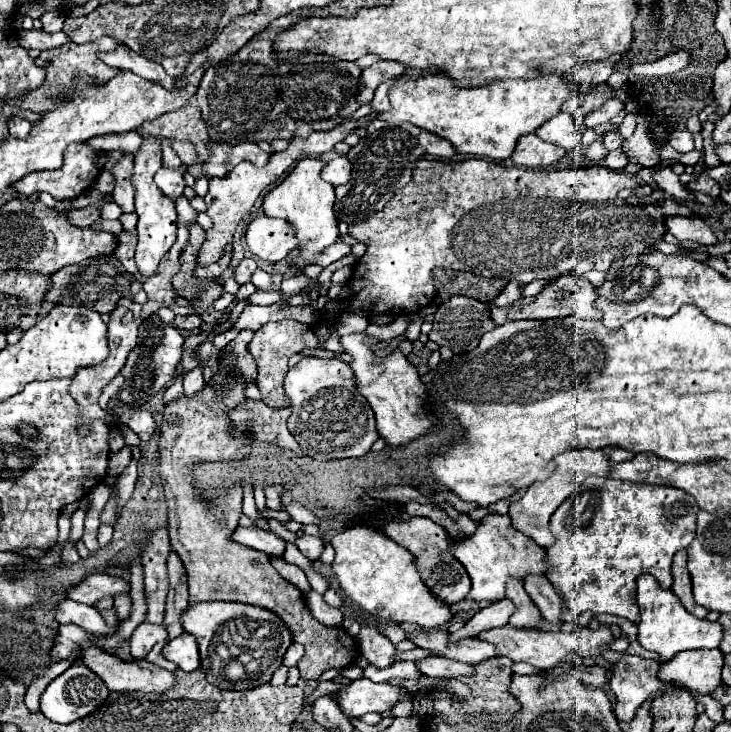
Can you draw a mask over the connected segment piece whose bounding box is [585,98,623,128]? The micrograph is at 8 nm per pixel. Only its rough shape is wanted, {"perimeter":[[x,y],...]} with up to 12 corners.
{"perimeter":[[615,98],[587,114],[585,126],[595,128],[613,120],[623,104]]}

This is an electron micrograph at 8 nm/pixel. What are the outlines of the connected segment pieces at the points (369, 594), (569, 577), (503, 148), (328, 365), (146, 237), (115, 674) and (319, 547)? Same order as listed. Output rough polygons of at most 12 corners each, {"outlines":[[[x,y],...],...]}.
{"outlines":[[[379,530],[333,536],[331,568],[359,610],[441,626],[453,616],[411,552]],[[589,476],[551,516],[563,620],[637,624],[695,538],[675,486]],[[559,74],[397,82],[389,124],[505,160],[575,92]],[[303,358],[287,372],[287,428],[315,460],[379,438],[353,370]],[[161,142],[135,156],[135,262],[149,278],[177,236],[175,202],[153,182]],[[85,648],[81,662],[113,692],[163,694],[175,676],[147,660]],[[307,534],[295,545],[311,562],[319,560],[325,542]]]}

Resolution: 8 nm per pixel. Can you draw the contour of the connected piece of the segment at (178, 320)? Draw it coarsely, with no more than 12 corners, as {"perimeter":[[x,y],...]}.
{"perimeter":[[199,314],[175,316],[175,326],[197,330],[203,324]]}

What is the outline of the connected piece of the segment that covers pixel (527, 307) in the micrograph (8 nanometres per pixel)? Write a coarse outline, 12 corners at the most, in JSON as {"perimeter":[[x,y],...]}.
{"perimeter":[[569,274],[535,298],[491,306],[497,326],[573,314],[601,320],[597,288]]}

